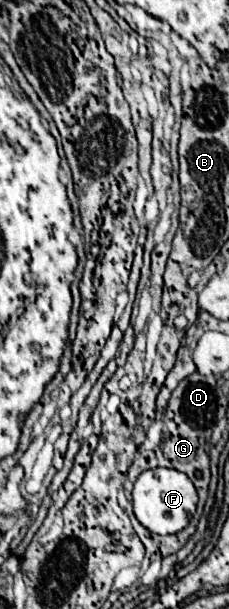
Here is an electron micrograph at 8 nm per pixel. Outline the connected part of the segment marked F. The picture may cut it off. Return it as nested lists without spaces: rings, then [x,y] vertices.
[[[156,467],[150,471],[144,471],[132,489],[132,507],[136,519],[152,533],[158,535],[170,535],[182,531],[192,515],[196,513],[196,503],[198,503],[198,493],[194,483],[188,479],[188,475],[176,471],[176,469],[164,469]]]

